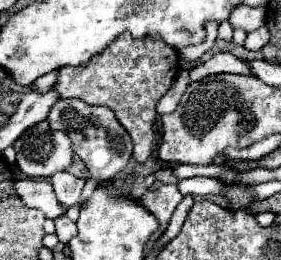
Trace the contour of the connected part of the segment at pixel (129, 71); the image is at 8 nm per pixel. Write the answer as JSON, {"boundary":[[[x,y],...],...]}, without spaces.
{"boundary":[[[123,33],[107,51],[91,57],[87,65],[63,67],[55,87],[61,97],[75,97],[89,105],[107,105],[113,109],[119,123],[133,139],[133,159],[145,163],[153,153],[155,105],[171,87],[177,73],[179,57],[175,49],[167,47],[163,41],[133,39],[129,33]]]}

